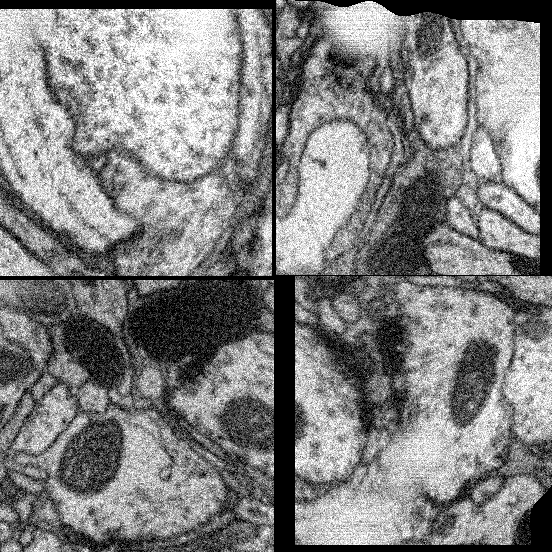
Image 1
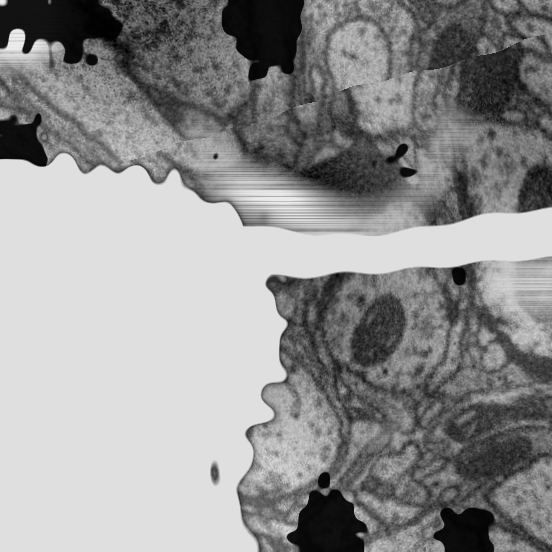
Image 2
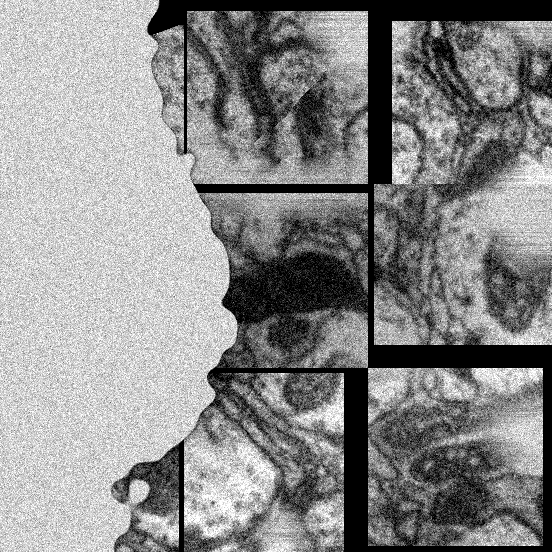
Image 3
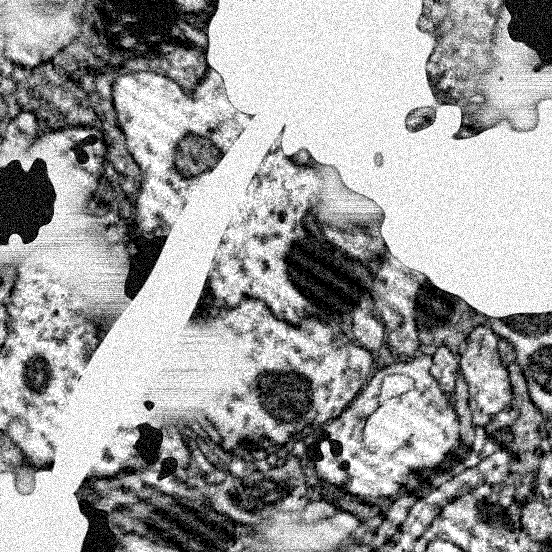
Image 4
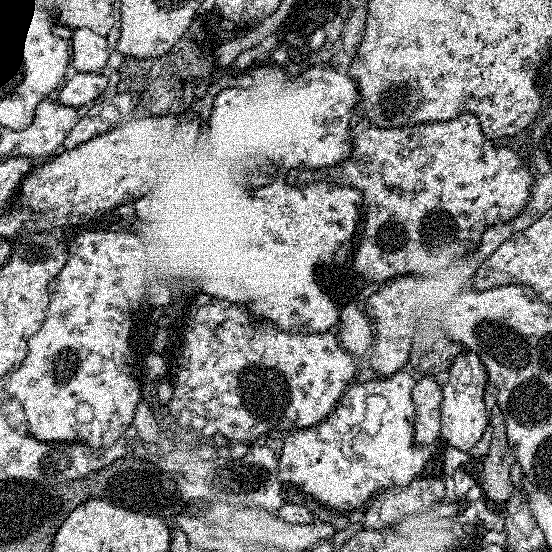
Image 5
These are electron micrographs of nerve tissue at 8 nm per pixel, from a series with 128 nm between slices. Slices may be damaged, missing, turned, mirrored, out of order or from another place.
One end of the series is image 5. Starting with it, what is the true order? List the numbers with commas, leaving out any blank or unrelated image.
5, 4, 1, 2, 3

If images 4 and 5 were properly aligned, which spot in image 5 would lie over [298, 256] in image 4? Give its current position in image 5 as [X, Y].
[315, 262]

